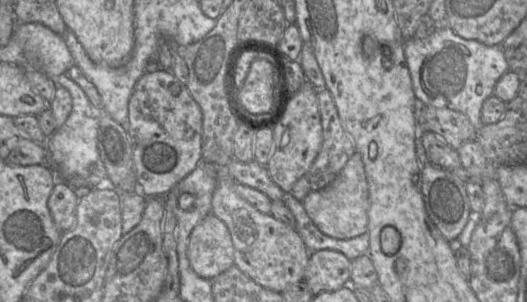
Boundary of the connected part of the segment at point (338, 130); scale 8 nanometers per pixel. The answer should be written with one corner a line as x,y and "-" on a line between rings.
327,88
317,92
321,116
323,141
321,149
309,170
294,184
290,194
302,202
311,192
330,185
344,168
349,159
356,153
356,145
351,135
343,127
333,97

